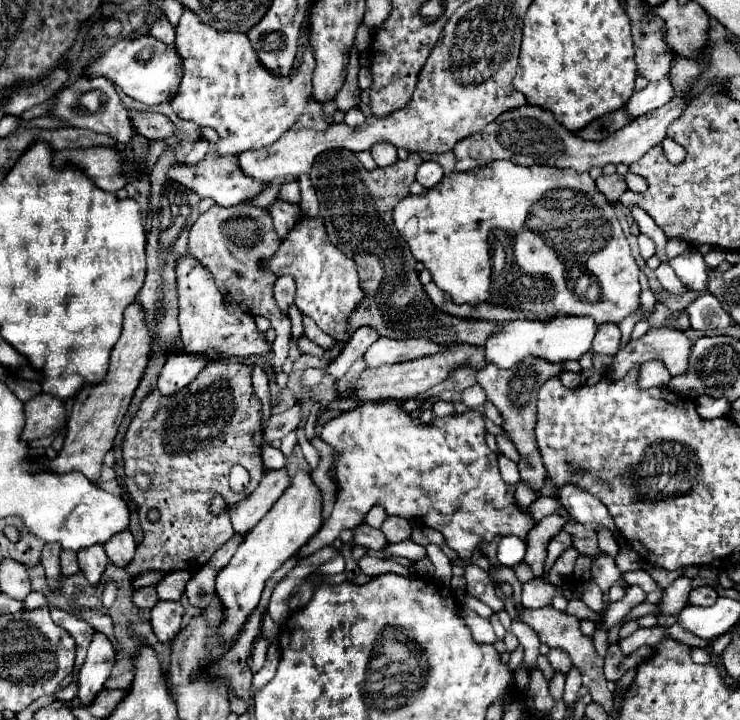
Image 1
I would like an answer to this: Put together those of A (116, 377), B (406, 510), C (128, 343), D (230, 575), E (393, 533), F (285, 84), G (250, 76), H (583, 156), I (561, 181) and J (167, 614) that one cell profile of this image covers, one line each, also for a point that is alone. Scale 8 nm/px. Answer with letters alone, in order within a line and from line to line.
A C
B
D
E
F G
H
I
J

